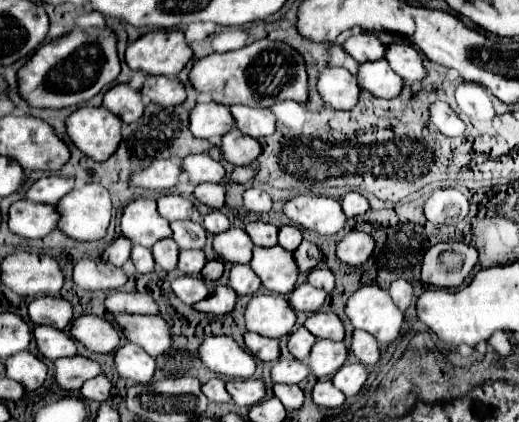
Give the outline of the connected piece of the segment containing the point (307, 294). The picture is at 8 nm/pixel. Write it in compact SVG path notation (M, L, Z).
M302 283L302 285L298 285L292 293L290 293L290 297L288 297L288 301L290 301L290 305L296 309L296 311L306 311L306 313L316 313L316 311L320 311L320 307L324 305L324 301L326 301L326 291L324 289L318 289L318 287L314 287L314 285L310 285L310 283Z

